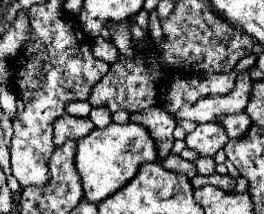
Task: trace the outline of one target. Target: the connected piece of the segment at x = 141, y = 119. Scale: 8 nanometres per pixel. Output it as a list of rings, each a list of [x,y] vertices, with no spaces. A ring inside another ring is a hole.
[[[150,107],[146,111],[132,113],[130,121],[142,125],[150,133],[158,149],[158,161],[164,161],[174,145],[174,137],[172,137],[172,131],[176,127],[174,117],[166,113],[162,107]]]

